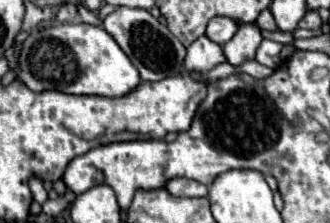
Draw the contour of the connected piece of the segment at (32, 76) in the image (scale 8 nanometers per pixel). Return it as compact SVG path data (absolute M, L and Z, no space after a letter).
M56 24L32 32L20 52L18 80L30 90L60 90L66 94L96 94L96 96L126 96L140 84L136 66L126 58L114 38L100 26L90 24Z

